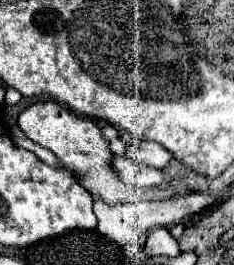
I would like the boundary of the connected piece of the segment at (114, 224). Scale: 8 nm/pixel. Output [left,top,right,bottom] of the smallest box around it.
[94,192,212,244]

